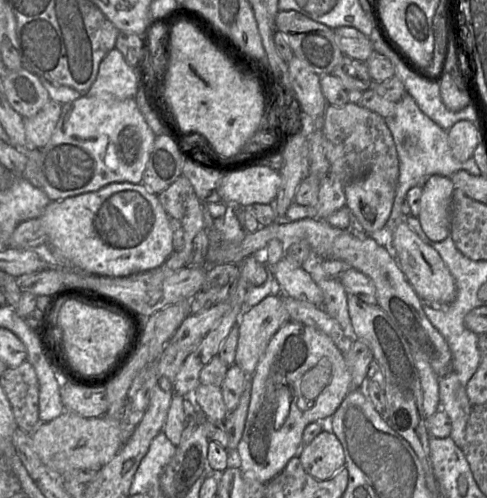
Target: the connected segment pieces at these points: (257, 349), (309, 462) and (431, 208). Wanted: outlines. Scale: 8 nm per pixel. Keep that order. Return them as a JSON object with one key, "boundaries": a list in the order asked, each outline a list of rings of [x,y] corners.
{"boundaries":[[[[271,294],[260,303],[246,308],[239,321],[239,337],[234,364],[252,376],[273,335],[290,316],[283,304],[282,294]]],[[[325,427],[308,445],[302,446],[298,452],[298,456],[304,470],[319,481],[330,479],[346,465],[343,446],[337,436],[328,427]]],[[[432,175],[422,187],[418,219],[427,237],[441,242],[450,235],[455,186],[448,176]]]]}

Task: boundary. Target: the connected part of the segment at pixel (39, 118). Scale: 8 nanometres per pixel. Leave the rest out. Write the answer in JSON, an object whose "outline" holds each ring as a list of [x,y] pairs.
{"outline":[[[50,99],[34,116],[23,118],[29,147],[41,148],[50,140],[61,115],[62,105]]]}

